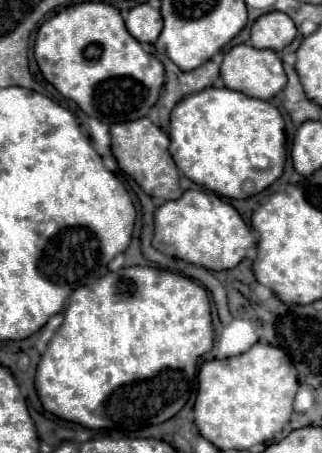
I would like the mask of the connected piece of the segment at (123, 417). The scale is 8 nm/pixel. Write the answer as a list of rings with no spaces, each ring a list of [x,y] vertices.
[[[129,266],[129,268],[121,268],[117,272],[107,272],[105,276],[101,276],[97,282],[89,284],[89,286],[81,286],[77,288],[71,296],[69,296],[69,304],[65,308],[65,320],[59,326],[59,330],[55,332],[55,336],[51,338],[45,354],[41,356],[41,362],[37,366],[37,374],[35,374],[35,388],[37,394],[41,398],[41,404],[47,412],[81,424],[85,428],[91,430],[115,430],[115,432],[135,432],[141,430],[145,426],[151,424],[161,424],[169,418],[173,418],[189,400],[191,392],[195,390],[195,382],[197,382],[197,360],[207,354],[213,348],[213,322],[211,322],[211,304],[209,304],[209,296],[207,290],[203,286],[199,286],[197,282],[193,282],[187,276],[181,276],[179,273],[169,272],[169,270],[161,270],[161,268],[143,268],[143,266]]]

